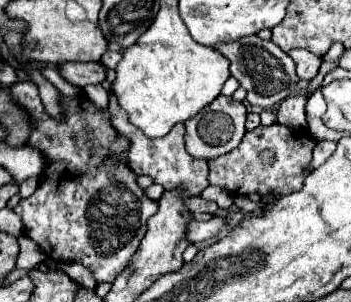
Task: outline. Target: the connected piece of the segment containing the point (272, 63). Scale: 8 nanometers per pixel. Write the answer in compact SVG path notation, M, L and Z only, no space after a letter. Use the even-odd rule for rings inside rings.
M257 35L243 37L235 43L223 43L217 47L221 55L225 55L231 63L231 75L241 83L243 89L247 89L247 101L261 109L271 109L273 105L279 105L283 99L287 99L299 83L295 61L283 53L275 43L263 41Z

